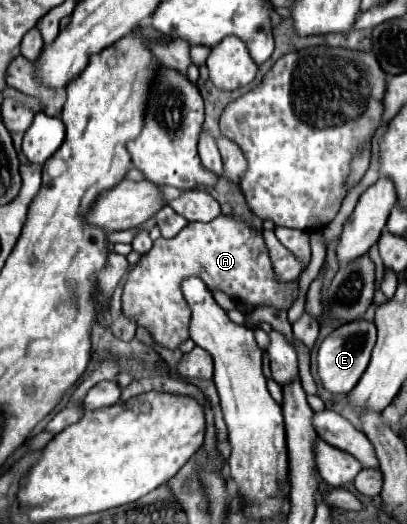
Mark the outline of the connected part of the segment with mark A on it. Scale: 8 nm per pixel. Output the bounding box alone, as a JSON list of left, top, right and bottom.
[123,216,297,350]

